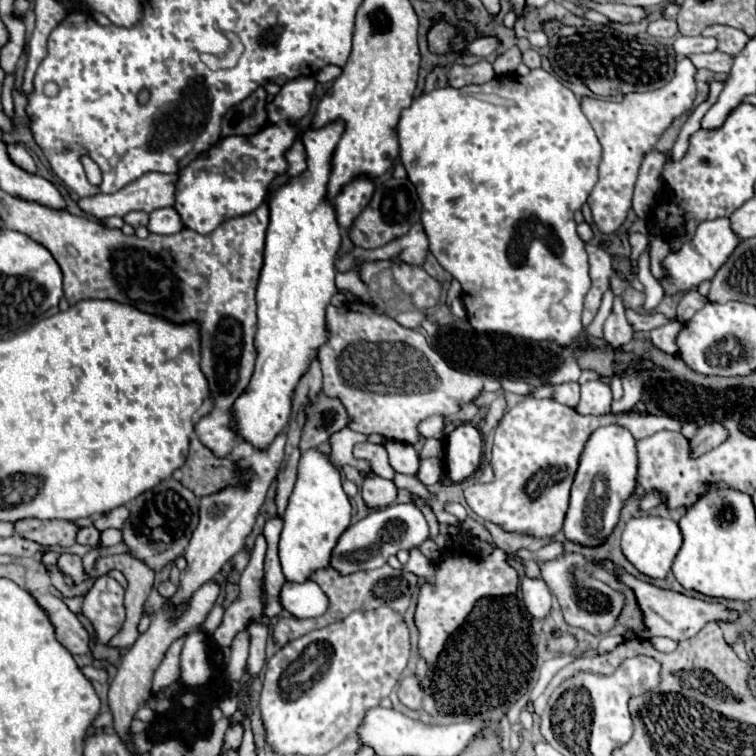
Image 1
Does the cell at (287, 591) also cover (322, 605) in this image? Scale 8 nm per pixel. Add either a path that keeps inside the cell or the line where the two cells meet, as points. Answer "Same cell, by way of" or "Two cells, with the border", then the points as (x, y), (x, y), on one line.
Same cell, by way of (305, 600)

